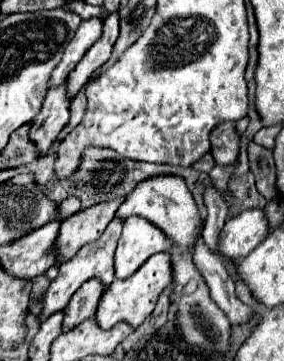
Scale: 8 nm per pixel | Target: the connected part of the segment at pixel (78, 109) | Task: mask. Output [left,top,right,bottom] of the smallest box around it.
[55,88,84,142]

